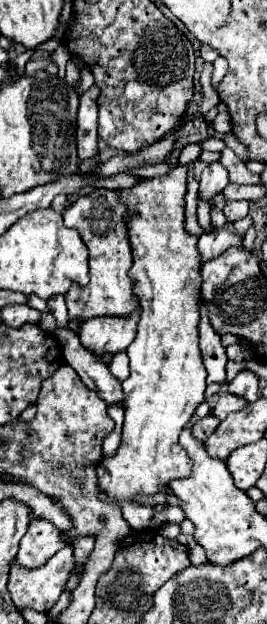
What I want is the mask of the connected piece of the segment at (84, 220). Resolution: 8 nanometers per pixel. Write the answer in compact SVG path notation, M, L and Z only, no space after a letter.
M96 188L86 196L80 196L74 204L70 204L64 210L64 224L70 228L76 228L84 240L84 244L90 250L90 282L88 286L72 286L66 294L68 314L70 318L92 318L92 316L126 316L132 310L138 308L136 296L134 296L134 282L130 278L130 266L132 266L132 248L128 242L128 224L124 222L124 214L128 214L126 206L116 198L116 190L108 188Z

